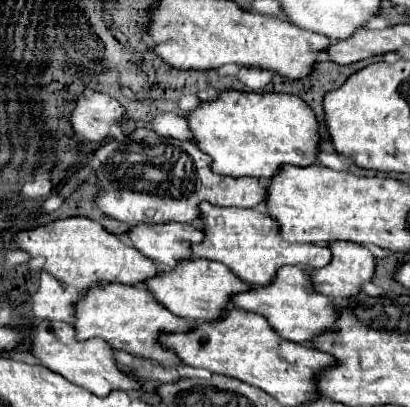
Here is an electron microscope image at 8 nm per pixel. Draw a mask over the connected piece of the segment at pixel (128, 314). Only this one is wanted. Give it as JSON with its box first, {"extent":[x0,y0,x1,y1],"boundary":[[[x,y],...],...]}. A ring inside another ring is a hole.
{"extent":[73,282,193,366],"boundary":[[[105,282],[105,284],[91,286],[75,302],[73,314],[75,314],[73,328],[77,340],[87,340],[97,336],[103,338],[113,348],[123,348],[135,356],[157,358],[159,362],[173,364],[173,366],[179,366],[181,360],[171,350],[157,344],[157,334],[161,330],[183,332],[193,326],[191,322],[185,322],[183,318],[171,314],[167,308],[155,302],[155,298],[143,286],[127,286],[119,282]]]}

